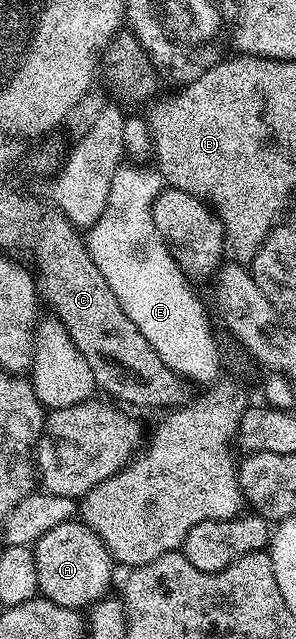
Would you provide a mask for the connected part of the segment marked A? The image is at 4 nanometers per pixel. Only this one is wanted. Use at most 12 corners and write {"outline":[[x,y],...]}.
{"outline":[[83,522],[34,545],[36,587],[63,608],[109,595],[114,561]]}

